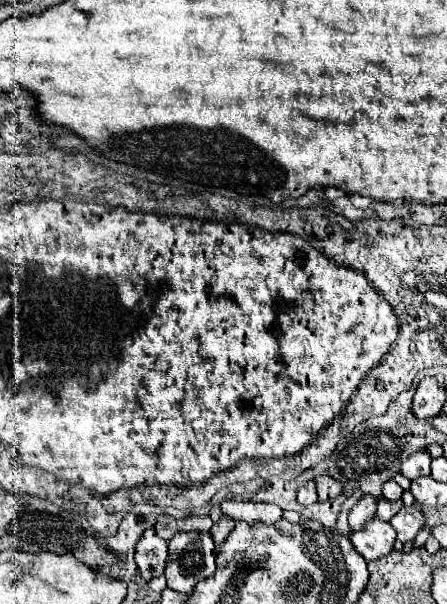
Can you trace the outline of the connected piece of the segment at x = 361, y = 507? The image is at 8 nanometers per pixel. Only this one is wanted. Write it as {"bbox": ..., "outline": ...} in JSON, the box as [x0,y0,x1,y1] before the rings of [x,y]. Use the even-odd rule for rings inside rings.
{"bbox":[349,496,377,530],"outline":[[[363,496],[349,512],[349,528],[359,530],[365,526],[365,522],[375,514],[377,500],[373,496]]]}

